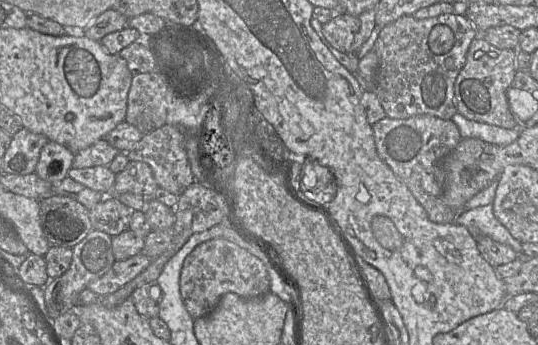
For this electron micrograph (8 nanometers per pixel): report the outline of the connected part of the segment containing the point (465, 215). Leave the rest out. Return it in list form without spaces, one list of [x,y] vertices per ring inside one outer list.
[[[492,204],[462,210],[454,222],[466,227],[475,240],[477,236],[488,236],[494,241],[509,245],[518,254],[522,252],[522,243],[495,217]]]

